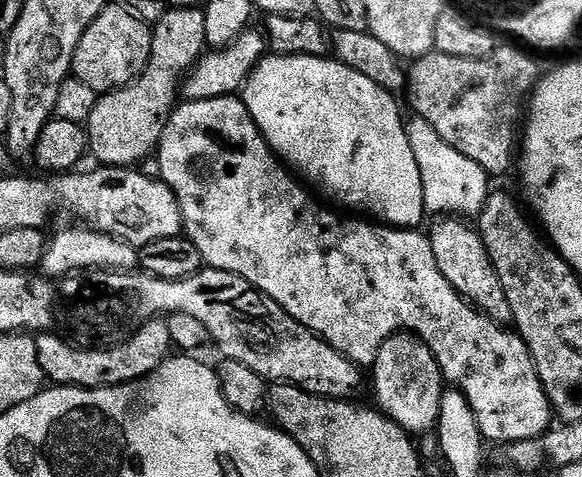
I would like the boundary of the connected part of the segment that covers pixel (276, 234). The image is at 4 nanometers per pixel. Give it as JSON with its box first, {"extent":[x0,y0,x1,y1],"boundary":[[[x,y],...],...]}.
{"extent":[157,95,553,446],"boundary":[[[238,95],[209,98],[208,100],[188,100],[180,103],[175,111],[171,113],[169,122],[163,131],[163,137],[159,140],[157,159],[159,161],[158,179],[167,184],[169,190],[173,190],[173,194],[181,206],[183,232],[187,239],[193,242],[193,246],[197,246],[197,250],[201,250],[201,258],[206,267],[225,270],[229,274],[237,274],[241,278],[245,278],[258,292],[264,292],[269,298],[273,298],[273,302],[277,302],[277,306],[281,306],[293,319],[301,322],[301,326],[305,326],[313,334],[320,336],[326,344],[333,346],[344,358],[351,360],[356,366],[364,366],[363,364],[367,364],[366,366],[374,365],[381,346],[387,341],[388,336],[394,336],[396,332],[405,331],[421,337],[429,346],[431,353],[435,355],[435,361],[444,381],[462,392],[463,397],[469,402],[469,406],[477,418],[477,426],[481,430],[484,441],[491,443],[492,440],[493,443],[499,444],[498,446],[506,446],[522,440],[537,440],[552,427],[553,413],[551,403],[541,386],[535,363],[525,346],[525,342],[518,332],[492,320],[486,312],[479,311],[460,292],[453,290],[453,286],[449,286],[449,282],[441,274],[441,270],[437,270],[430,235],[423,233],[422,236],[422,231],[414,228],[393,228],[378,222],[368,222],[363,218],[342,220],[338,216],[338,214],[340,215],[338,211],[320,203],[284,167],[279,157],[272,152],[270,146],[265,142],[265,138],[259,133],[259,128],[253,122],[249,110],[243,105],[243,101]]]}

